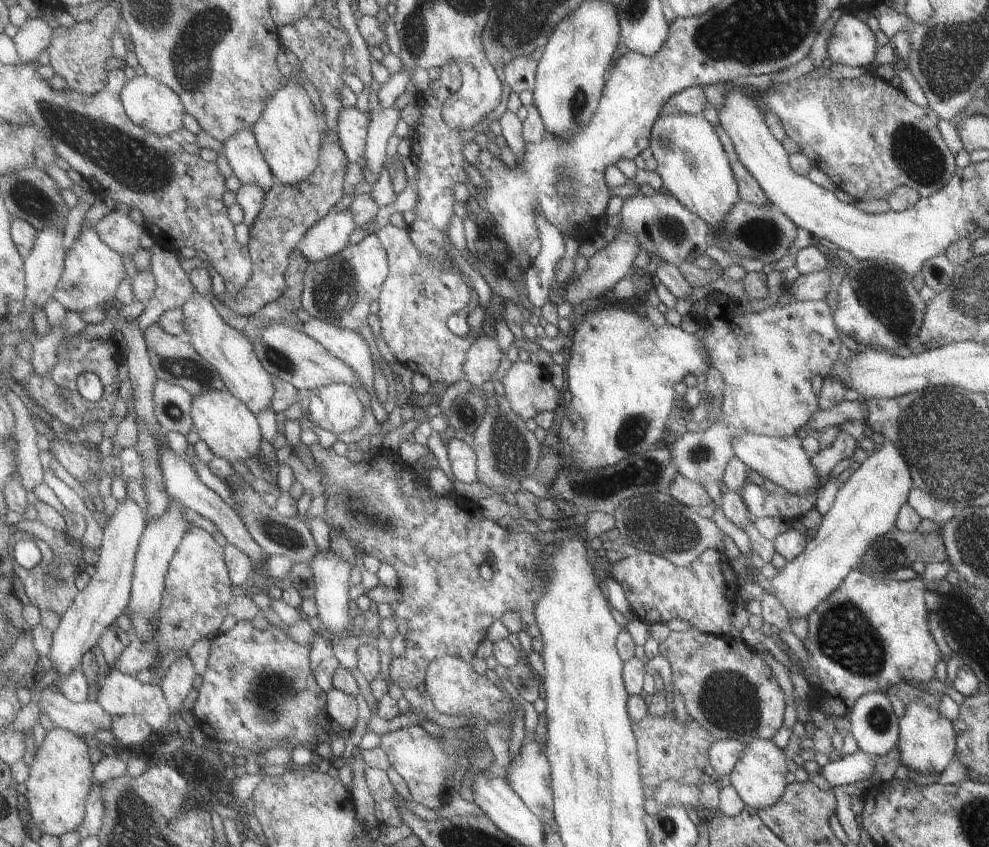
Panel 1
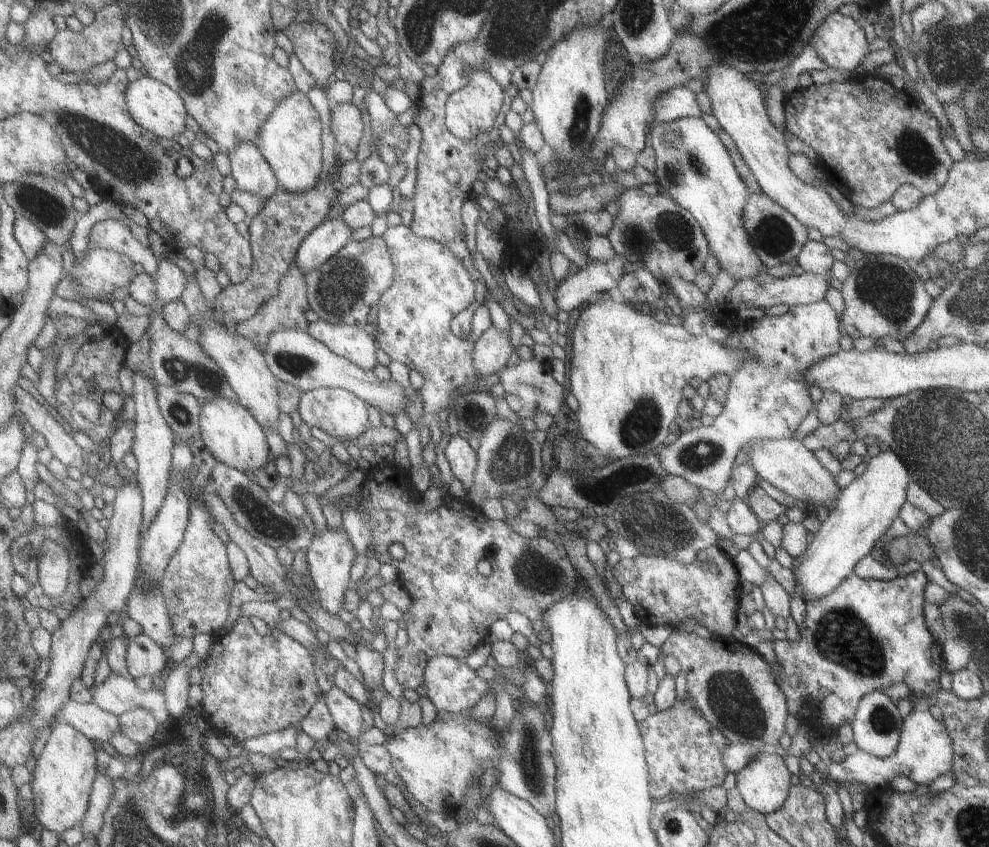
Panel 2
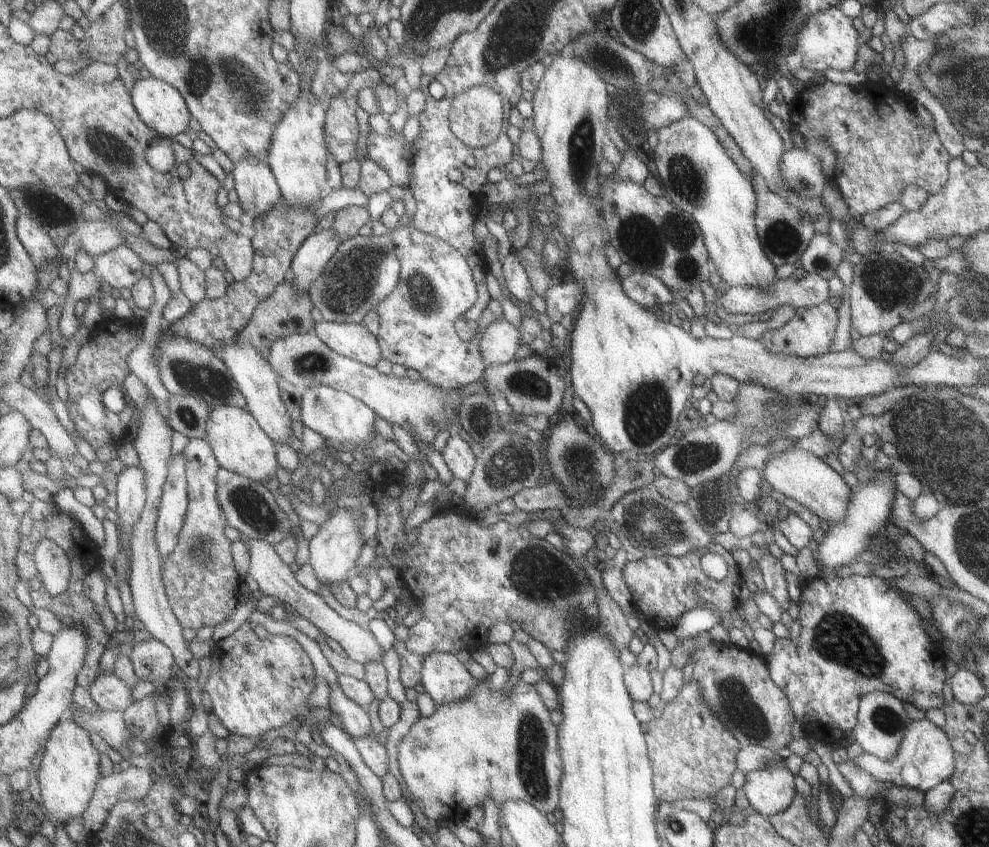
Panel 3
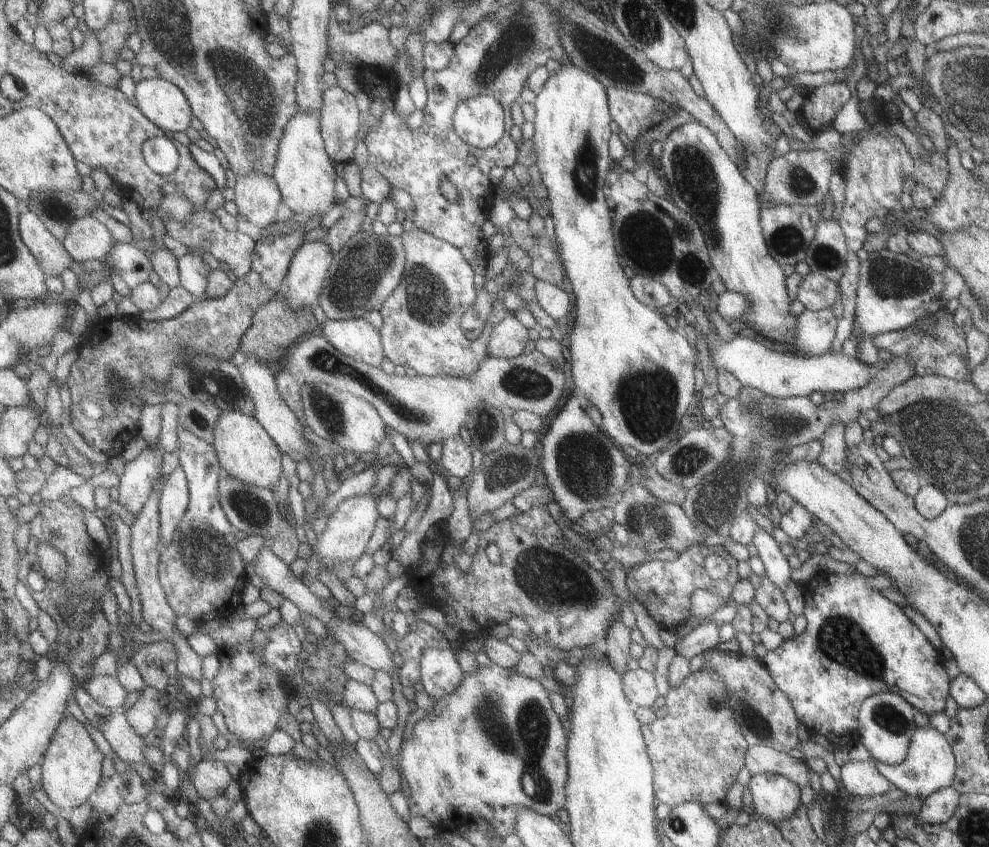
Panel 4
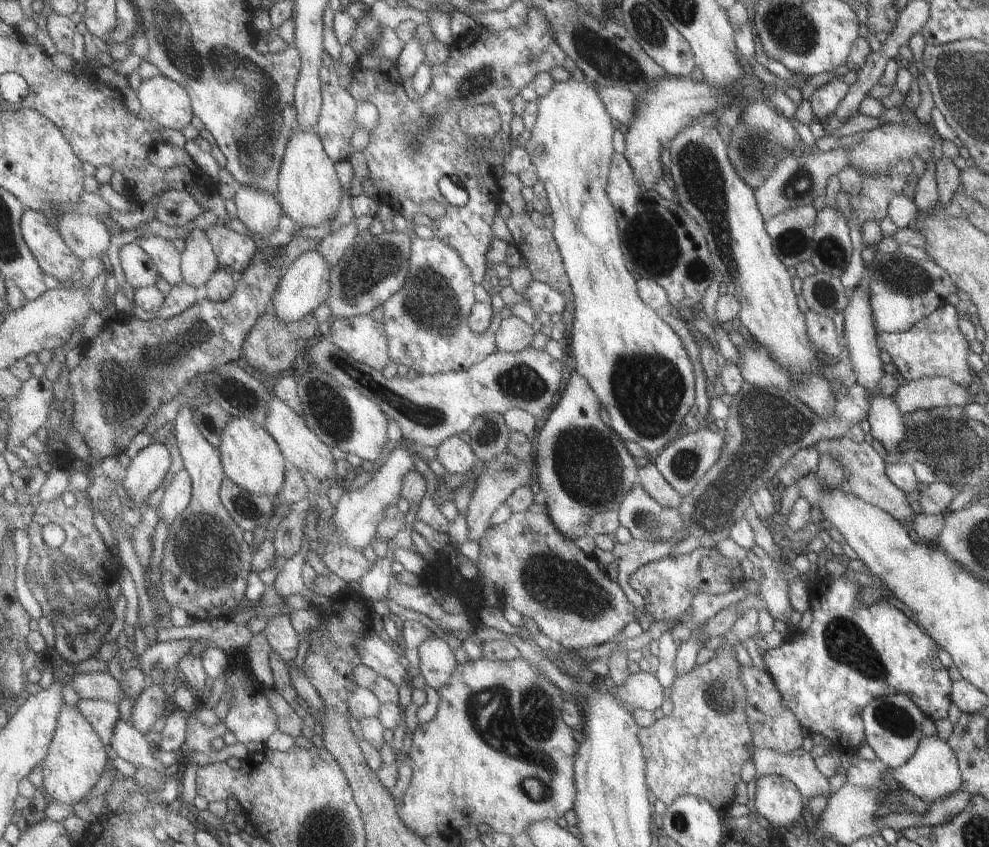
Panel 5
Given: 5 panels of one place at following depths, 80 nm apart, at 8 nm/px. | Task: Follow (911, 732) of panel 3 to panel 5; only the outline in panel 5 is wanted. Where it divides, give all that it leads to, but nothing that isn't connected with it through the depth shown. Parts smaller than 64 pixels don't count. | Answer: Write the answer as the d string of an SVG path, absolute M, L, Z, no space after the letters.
M922 736L915 752L901 765L886 771L898 782L899 788L914 794L916 797L931 801L945 799L960 790L962 780L956 763L955 755L943 741L935 736Z

